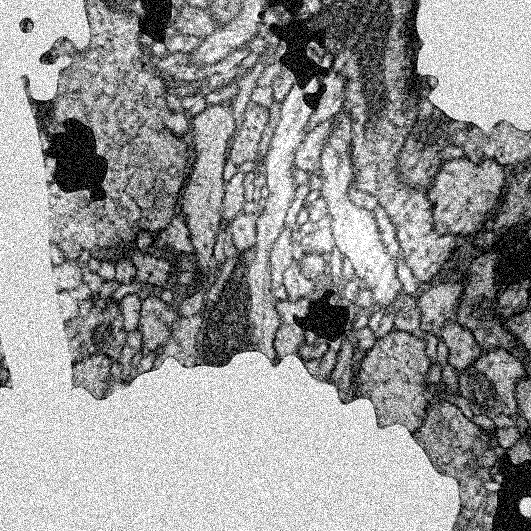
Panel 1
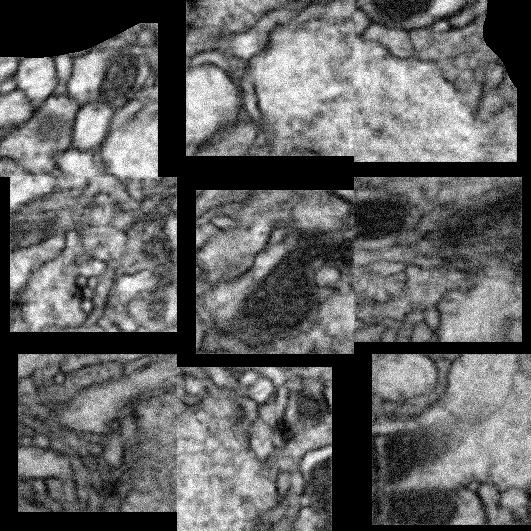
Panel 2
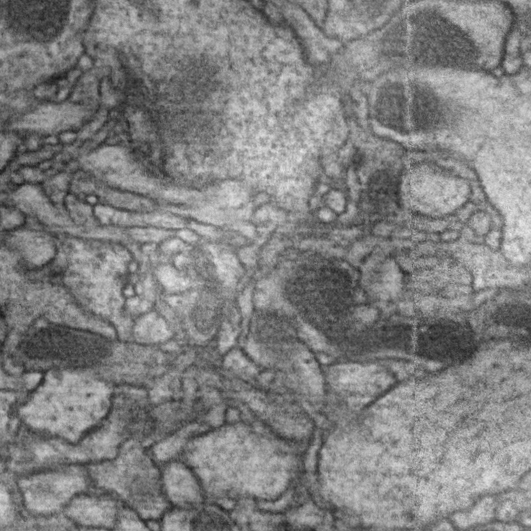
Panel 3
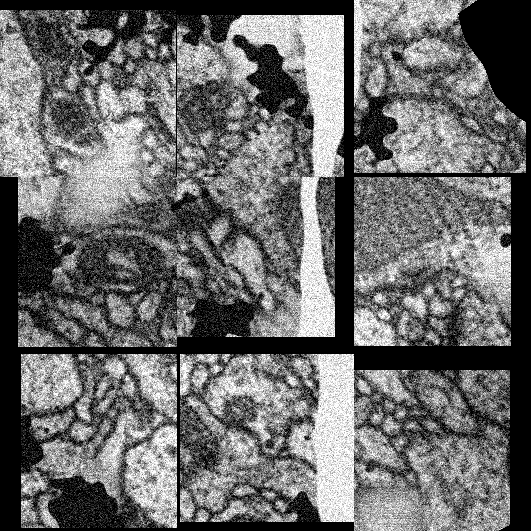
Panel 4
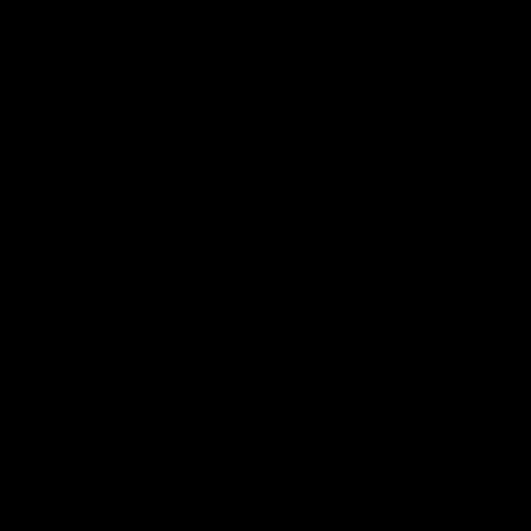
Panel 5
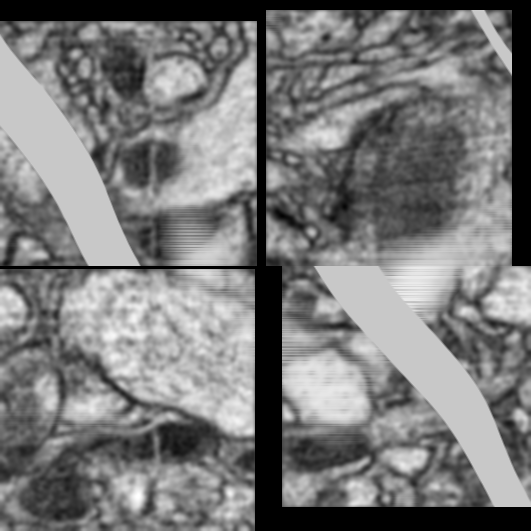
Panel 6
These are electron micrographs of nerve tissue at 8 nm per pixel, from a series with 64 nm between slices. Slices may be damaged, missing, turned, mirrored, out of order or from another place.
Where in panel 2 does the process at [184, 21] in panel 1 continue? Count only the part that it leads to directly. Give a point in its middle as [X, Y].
[63, 491]

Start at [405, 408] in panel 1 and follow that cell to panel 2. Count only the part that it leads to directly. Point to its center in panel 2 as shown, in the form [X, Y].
[151, 154]

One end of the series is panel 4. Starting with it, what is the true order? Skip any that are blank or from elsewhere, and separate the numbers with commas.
4, 6, 3, 2, 1

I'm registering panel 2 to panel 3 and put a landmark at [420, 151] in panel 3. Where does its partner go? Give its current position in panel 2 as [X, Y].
[390, 414]

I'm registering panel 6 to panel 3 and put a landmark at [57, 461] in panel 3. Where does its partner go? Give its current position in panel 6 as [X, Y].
[317, 327]

